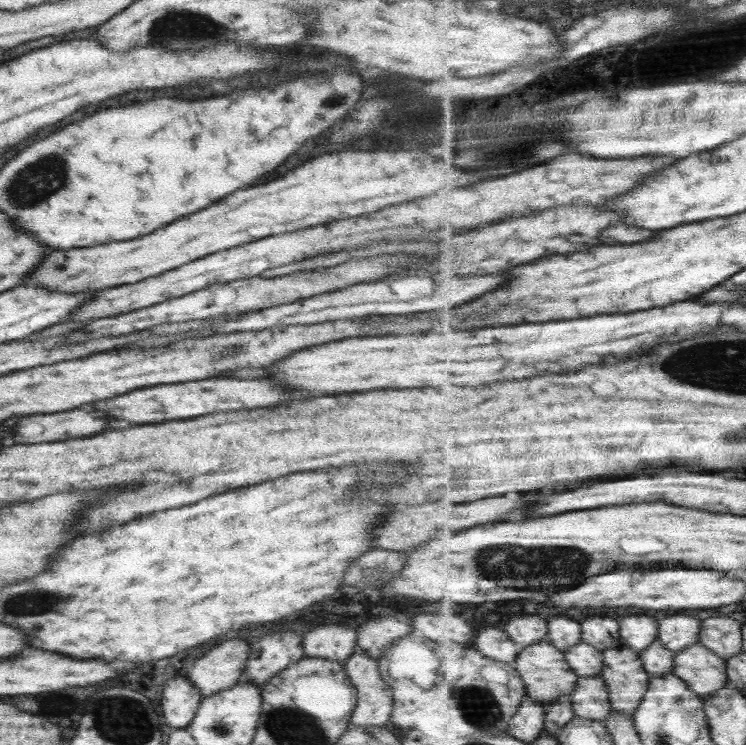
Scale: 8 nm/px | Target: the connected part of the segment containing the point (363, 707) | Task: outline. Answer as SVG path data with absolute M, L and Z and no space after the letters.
M357 646L354 654L344 662L343 676L357 690L357 703L355 709L352 711L352 718L350 720L352 725L361 727L386 726L386 722L390 722L391 720L390 714L393 713L392 698L394 697L394 690L381 677L378 660L368 656Z

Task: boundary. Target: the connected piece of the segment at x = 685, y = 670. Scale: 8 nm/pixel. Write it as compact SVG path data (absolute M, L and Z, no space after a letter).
M702 642L677 653L675 674L703 698L716 694L730 683L728 659Z

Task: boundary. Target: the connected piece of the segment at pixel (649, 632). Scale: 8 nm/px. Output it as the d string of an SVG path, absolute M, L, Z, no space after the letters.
M630 616L621 624L621 636L640 655L659 639L659 630L652 616Z

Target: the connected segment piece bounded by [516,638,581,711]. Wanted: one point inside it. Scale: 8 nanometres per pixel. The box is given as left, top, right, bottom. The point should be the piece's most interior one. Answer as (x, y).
(548, 675)

